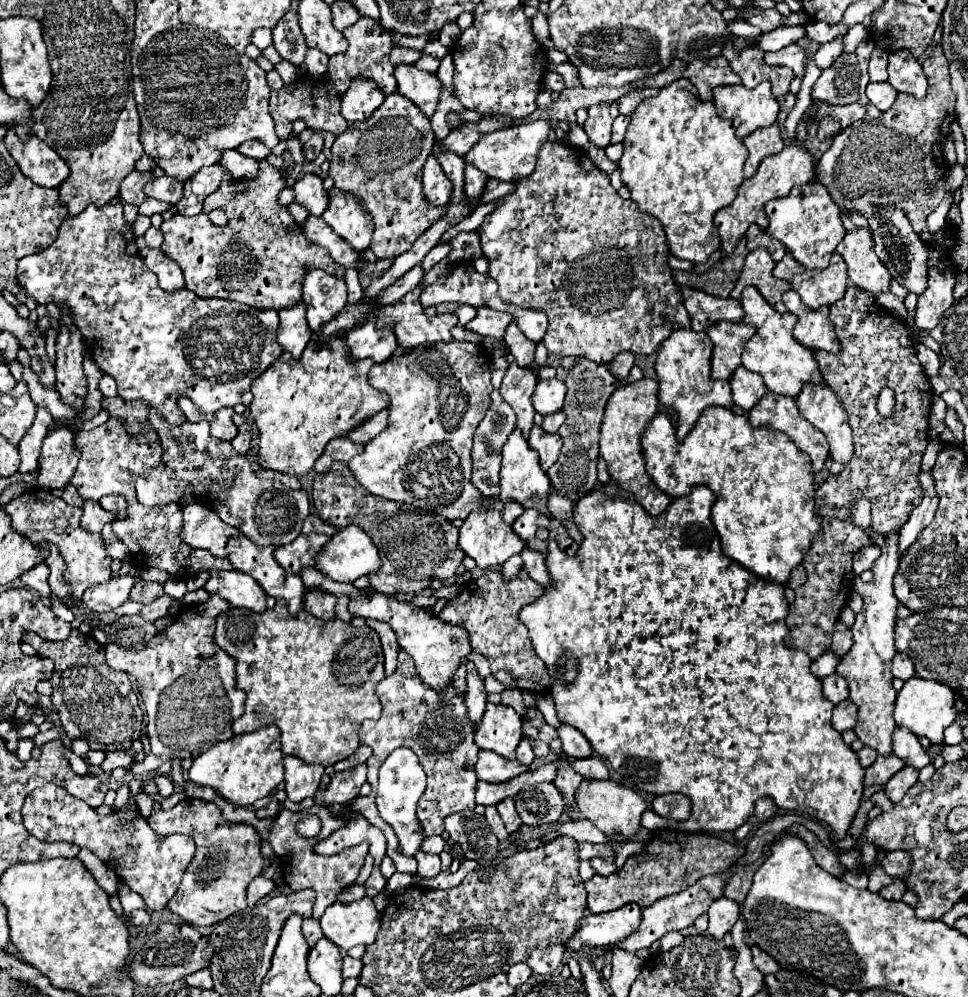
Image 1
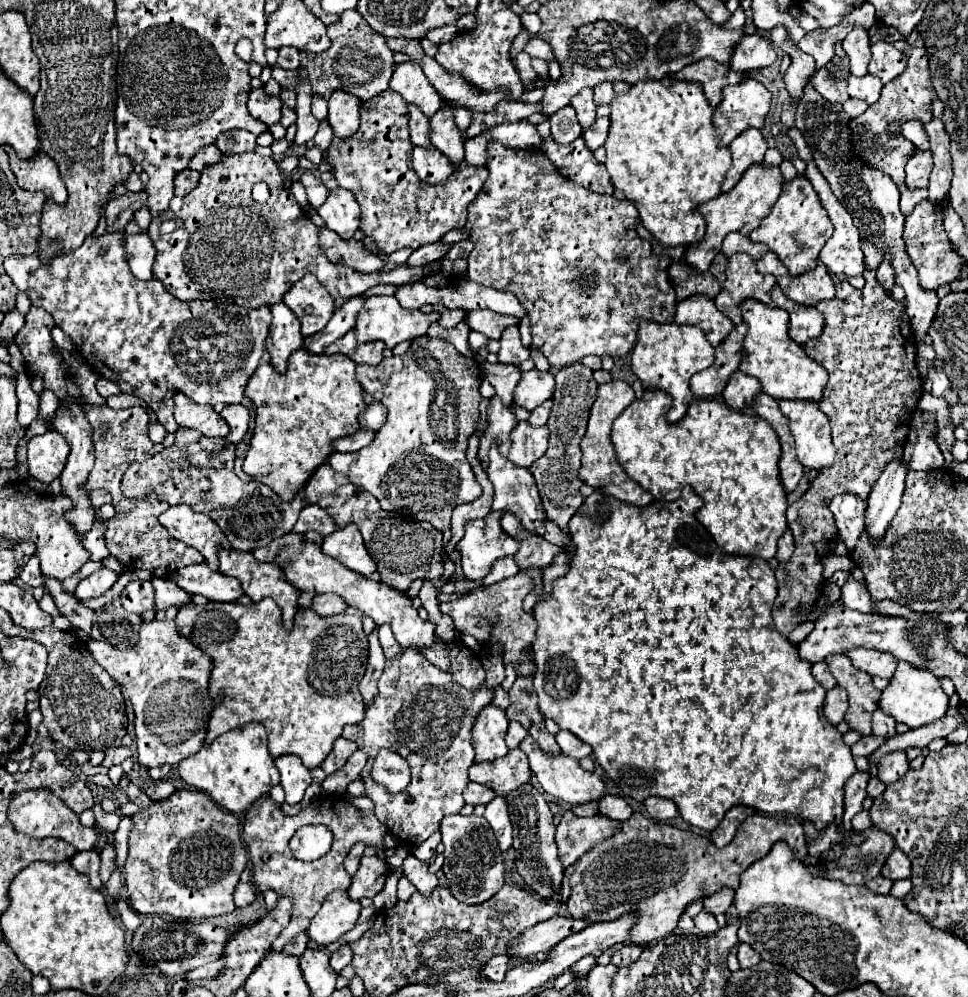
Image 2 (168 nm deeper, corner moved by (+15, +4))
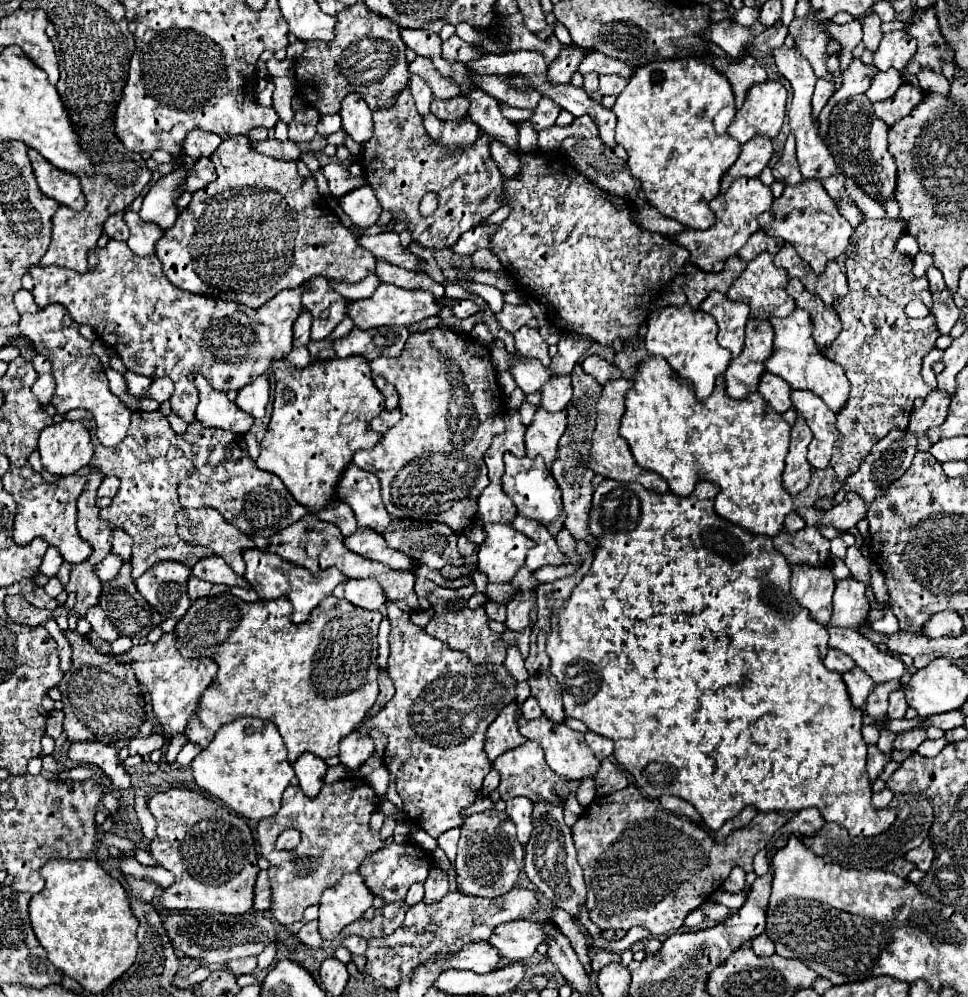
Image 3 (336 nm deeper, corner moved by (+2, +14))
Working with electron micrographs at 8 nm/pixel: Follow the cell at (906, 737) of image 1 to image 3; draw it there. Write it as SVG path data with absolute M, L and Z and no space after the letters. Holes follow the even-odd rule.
M902 687L894 693L890 693L890 707L888 707L888 717L890 719L902 719L906 715L906 709L908 709L908 703L904 699L904 693L902 693Z

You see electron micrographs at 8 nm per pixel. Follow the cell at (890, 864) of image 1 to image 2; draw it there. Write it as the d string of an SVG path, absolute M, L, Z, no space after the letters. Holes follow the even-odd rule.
M901 849L893 851L893 855L885 863L881 875L889 877L893 881L897 881L897 879L909 879L911 877L911 861L909 861L909 857Z

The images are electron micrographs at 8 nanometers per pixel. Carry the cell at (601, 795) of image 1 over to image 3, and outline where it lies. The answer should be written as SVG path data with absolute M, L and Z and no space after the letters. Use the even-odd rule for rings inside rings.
M518 715L518 725L520 725L520 733L530 739L530 741L538 741L546 753L546 763L548 767L558 773L560 777L566 777L566 781L582 781L586 777L594 777L596 771L600 769L600 761L592 755L592 751L588 749L584 735L580 731L572 731L568 729L564 723L556 725L552 721L546 721L546 717L534 719L534 721L526 721L522 715Z

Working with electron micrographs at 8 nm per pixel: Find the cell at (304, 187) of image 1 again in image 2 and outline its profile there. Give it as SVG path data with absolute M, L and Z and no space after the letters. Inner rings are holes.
M307 171L301 175L301 183L305 185L307 189L307 195L309 195L309 205L311 207L321 207L325 203L325 199L329 197L329 189L321 183L319 175Z

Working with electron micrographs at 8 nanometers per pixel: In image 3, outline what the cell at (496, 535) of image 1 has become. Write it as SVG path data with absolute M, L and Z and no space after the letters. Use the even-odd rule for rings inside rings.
M486 525L486 539L478 551L478 571L488 575L492 583L512 581L518 567L524 563L528 549L534 547L524 533L512 529L512 525Z

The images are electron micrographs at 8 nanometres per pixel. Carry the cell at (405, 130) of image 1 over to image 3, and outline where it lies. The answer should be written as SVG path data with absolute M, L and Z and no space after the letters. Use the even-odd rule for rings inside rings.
M406 87L398 93L390 109L374 111L374 135L362 145L360 167L364 169L366 183L376 191L380 207L390 211L394 221L408 225L412 241L426 249L444 249L500 207L498 195L502 191L502 175L496 161L490 157L490 141L492 137L482 133L466 151L440 149L426 135L422 117L410 97L410 87ZM428 191L438 193L438 209L434 215L422 217L418 203Z

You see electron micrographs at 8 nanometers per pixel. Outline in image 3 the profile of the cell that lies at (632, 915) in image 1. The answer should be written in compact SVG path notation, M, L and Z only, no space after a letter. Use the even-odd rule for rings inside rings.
M512 921L498 925L490 935L490 945L512 961L528 959L540 943L546 943L546 921Z

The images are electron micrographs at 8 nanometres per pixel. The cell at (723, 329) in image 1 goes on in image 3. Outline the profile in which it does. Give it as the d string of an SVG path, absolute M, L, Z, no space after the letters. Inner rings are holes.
M748 319L746 323L746 343L740 357L732 359L724 379L726 379L726 393L732 399L742 399L758 387L758 379L764 373L764 361L772 353L772 339L774 329L770 321Z

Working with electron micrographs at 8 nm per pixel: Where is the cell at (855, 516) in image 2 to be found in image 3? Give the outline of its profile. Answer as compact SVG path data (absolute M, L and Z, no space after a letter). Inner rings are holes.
M894 429L884 439L880 439L878 445L874 445L870 455L864 457L860 469L844 481L844 487L834 495L833 506L844 501L848 491L854 491L856 495L862 497L862 501L866 505L870 505L874 501L874 497L880 497L882 493L886 493L886 489L890 489L890 485L906 471L906 467L910 467L914 455L916 455L916 439L912 439L912 435L908 435L908 431Z

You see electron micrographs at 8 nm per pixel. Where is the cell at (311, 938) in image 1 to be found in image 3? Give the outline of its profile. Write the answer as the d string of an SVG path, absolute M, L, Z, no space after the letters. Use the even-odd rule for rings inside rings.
M318 921L304 923L304 927L300 929L297 936L305 945L318 947L318 945L320 945L320 939L322 939L322 937L320 937L320 933L318 933Z

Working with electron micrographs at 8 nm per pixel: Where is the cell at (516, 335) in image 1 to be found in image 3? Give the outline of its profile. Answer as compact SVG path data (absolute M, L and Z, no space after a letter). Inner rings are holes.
M526 327L518 329L518 333L514 333L514 345L516 345L516 353L518 355L536 357L544 365L548 365L548 361L550 361L550 357L548 357L548 345L540 337L538 329L526 329Z

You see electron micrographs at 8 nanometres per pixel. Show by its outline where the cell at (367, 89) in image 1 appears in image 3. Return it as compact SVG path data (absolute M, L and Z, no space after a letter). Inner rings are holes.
M348 93L342 101L340 109L342 129L356 141L366 143L372 137L372 111L370 107L358 97L358 93Z

